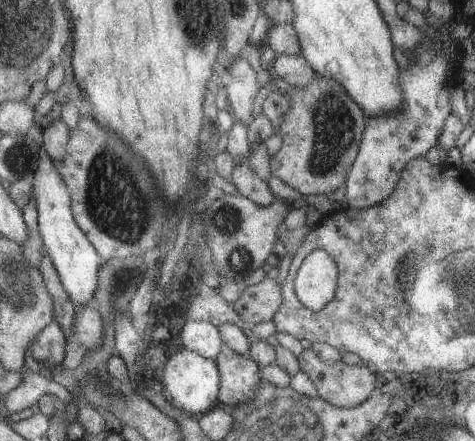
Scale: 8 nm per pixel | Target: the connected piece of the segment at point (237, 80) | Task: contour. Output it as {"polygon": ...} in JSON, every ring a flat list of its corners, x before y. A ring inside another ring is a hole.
{"polygon":[[243,55,235,57,229,63,227,73,229,73,229,83,225,85,227,109,231,111,233,119,239,119,245,127,249,127,249,123,253,121,251,103,261,89,257,85,257,73,247,63,247,57,243,57]]}

